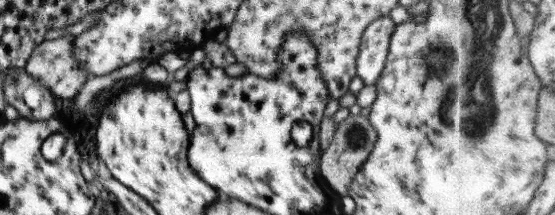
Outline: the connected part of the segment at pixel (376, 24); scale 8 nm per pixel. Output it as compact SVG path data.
M387 16L374 19L364 29L355 60L355 75L363 85L375 85L379 79L394 27L395 24Z

